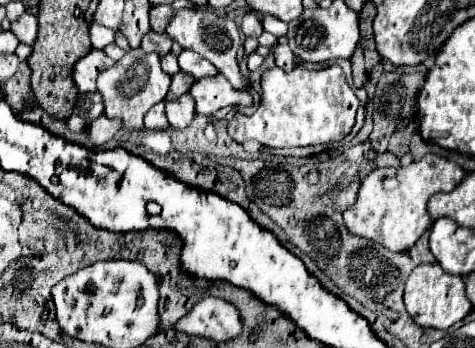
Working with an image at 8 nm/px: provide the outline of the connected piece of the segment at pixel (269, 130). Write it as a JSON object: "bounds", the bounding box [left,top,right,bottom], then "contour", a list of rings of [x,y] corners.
{"bounds":[227,66,359,148],"contour":[[[275,66],[261,76],[261,104],[257,112],[253,116],[235,114],[227,124],[227,132],[239,144],[257,140],[271,148],[341,142],[355,126],[357,108],[359,100],[339,66],[321,70],[295,68],[293,72],[283,72]]]}

